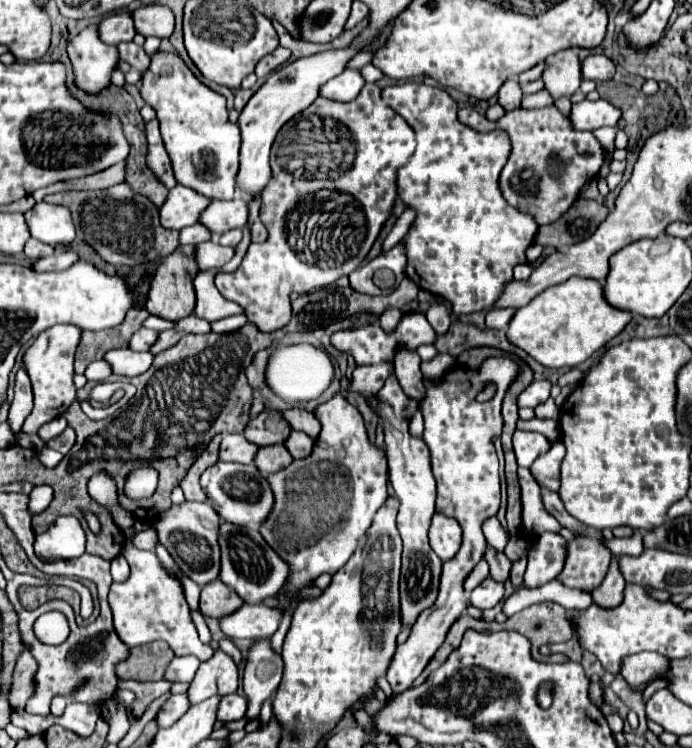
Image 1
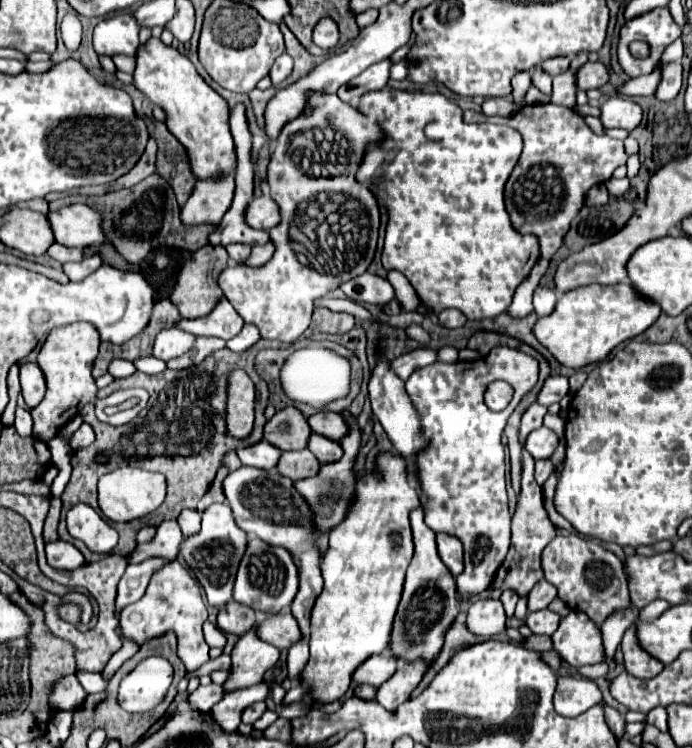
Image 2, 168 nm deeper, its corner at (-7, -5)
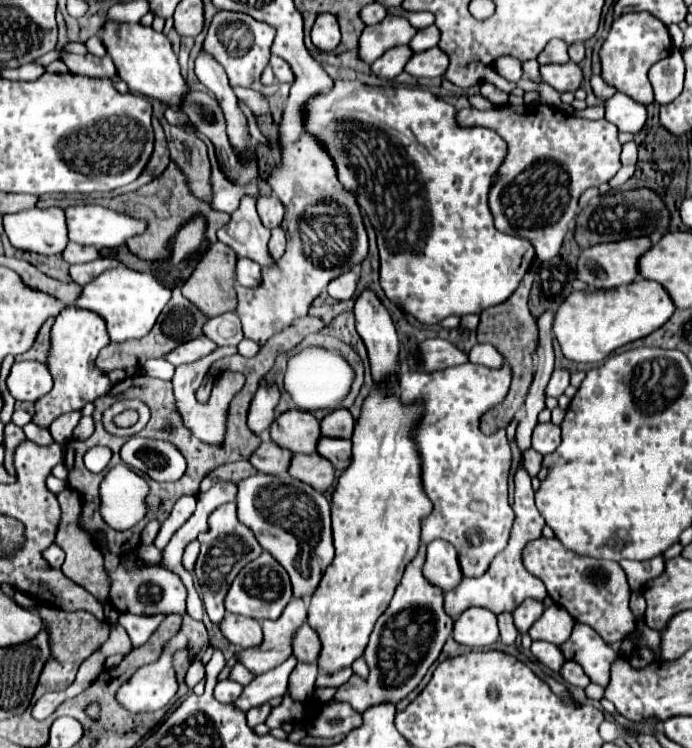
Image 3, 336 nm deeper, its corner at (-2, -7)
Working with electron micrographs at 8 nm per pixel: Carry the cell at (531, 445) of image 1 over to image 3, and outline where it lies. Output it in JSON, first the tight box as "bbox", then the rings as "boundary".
{"bbox":[533,423,561,455],"boundary":[[[539,423],[533,429],[533,449],[541,455],[553,453],[561,441],[561,431],[553,423]]]}

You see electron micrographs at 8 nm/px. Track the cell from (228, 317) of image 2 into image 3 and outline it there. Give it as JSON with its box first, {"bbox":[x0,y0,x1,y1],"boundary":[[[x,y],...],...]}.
{"bbox":[203,313,243,345],"boundary":[[[223,313],[205,323],[203,335],[217,345],[239,345],[239,341],[243,339],[241,321],[235,313]]]}

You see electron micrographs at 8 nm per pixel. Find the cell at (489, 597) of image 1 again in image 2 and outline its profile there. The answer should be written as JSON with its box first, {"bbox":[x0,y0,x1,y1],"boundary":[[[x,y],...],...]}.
{"bbox":[466,599,506,637],"boundary":[[[488,599],[472,603],[466,613],[466,627],[472,635],[492,637],[506,631],[506,615],[502,615],[502,603]]]}

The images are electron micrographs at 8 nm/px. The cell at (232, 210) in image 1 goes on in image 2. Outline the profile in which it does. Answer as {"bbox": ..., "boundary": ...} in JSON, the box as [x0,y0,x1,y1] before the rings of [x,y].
{"bbox":[246,195,280,231],"boundary":[[[268,195],[254,197],[246,209],[246,221],[254,229],[266,229],[268,231],[280,223],[280,209],[274,203],[274,199]]]}

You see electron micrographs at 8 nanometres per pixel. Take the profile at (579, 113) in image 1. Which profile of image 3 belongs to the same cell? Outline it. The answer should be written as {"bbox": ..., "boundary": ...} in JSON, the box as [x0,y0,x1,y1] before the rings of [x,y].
{"bbox":[605,93,647,133],"boundary":[[[615,93],[605,101],[605,119],[623,133],[639,133],[645,125],[647,111],[645,105],[635,103],[625,93]]]}

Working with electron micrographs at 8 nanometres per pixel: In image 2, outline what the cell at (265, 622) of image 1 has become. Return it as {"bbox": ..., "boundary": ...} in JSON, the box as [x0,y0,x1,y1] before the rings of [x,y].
{"bbox":[258,613,302,649],"boundary":[[[278,613],[278,615],[264,619],[258,625],[258,635],[260,639],[272,643],[278,649],[290,649],[292,643],[302,639],[300,627],[292,613]]]}

